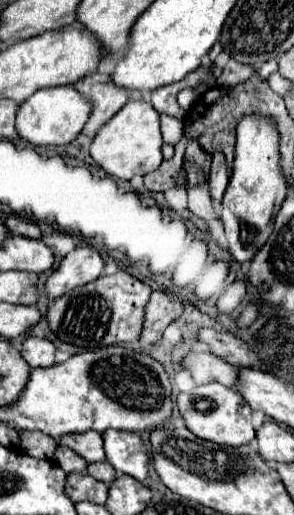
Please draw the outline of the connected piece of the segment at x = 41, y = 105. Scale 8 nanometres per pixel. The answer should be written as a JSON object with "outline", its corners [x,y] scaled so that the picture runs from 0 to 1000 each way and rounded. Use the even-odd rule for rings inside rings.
{"outline":[[[248,165],[235,169],[167,169],[112,181],[58,216],[58,254],[78,270],[119,282],[228,282],[241,278],[289,247],[316,196],[276,188]]]}

